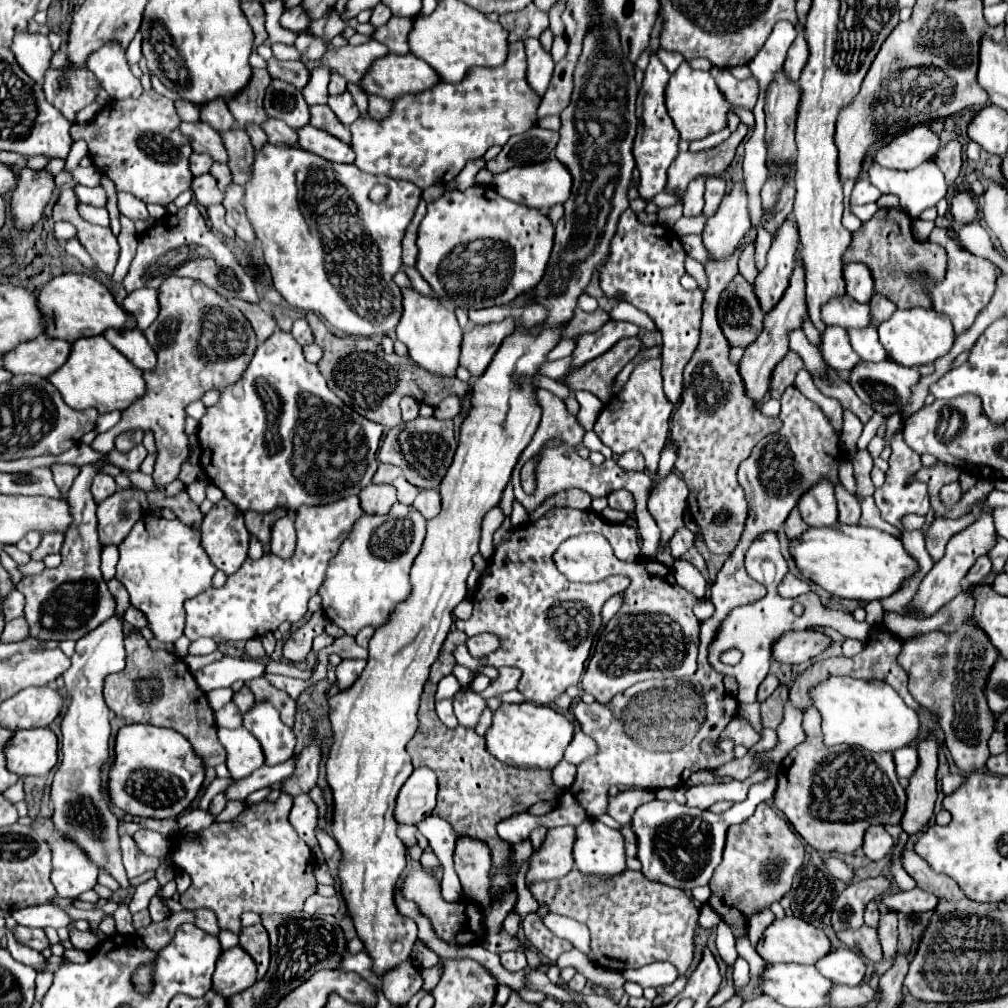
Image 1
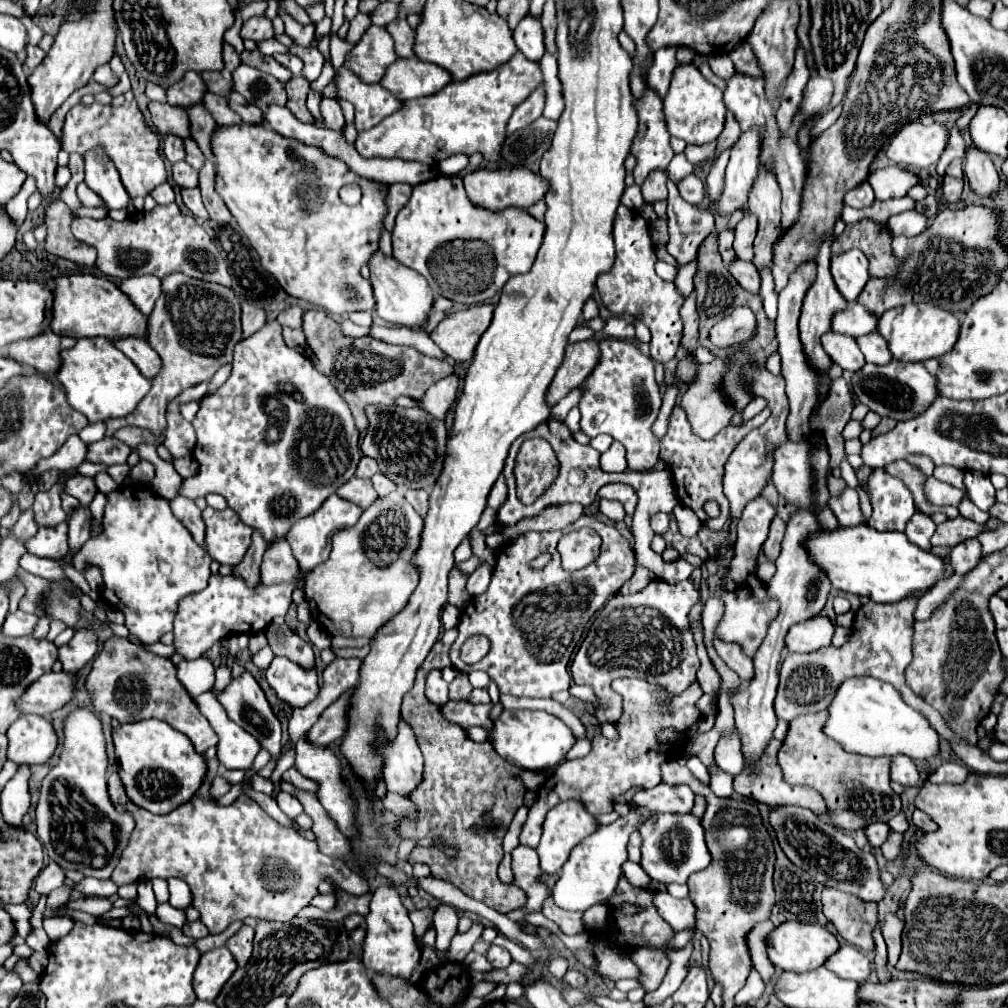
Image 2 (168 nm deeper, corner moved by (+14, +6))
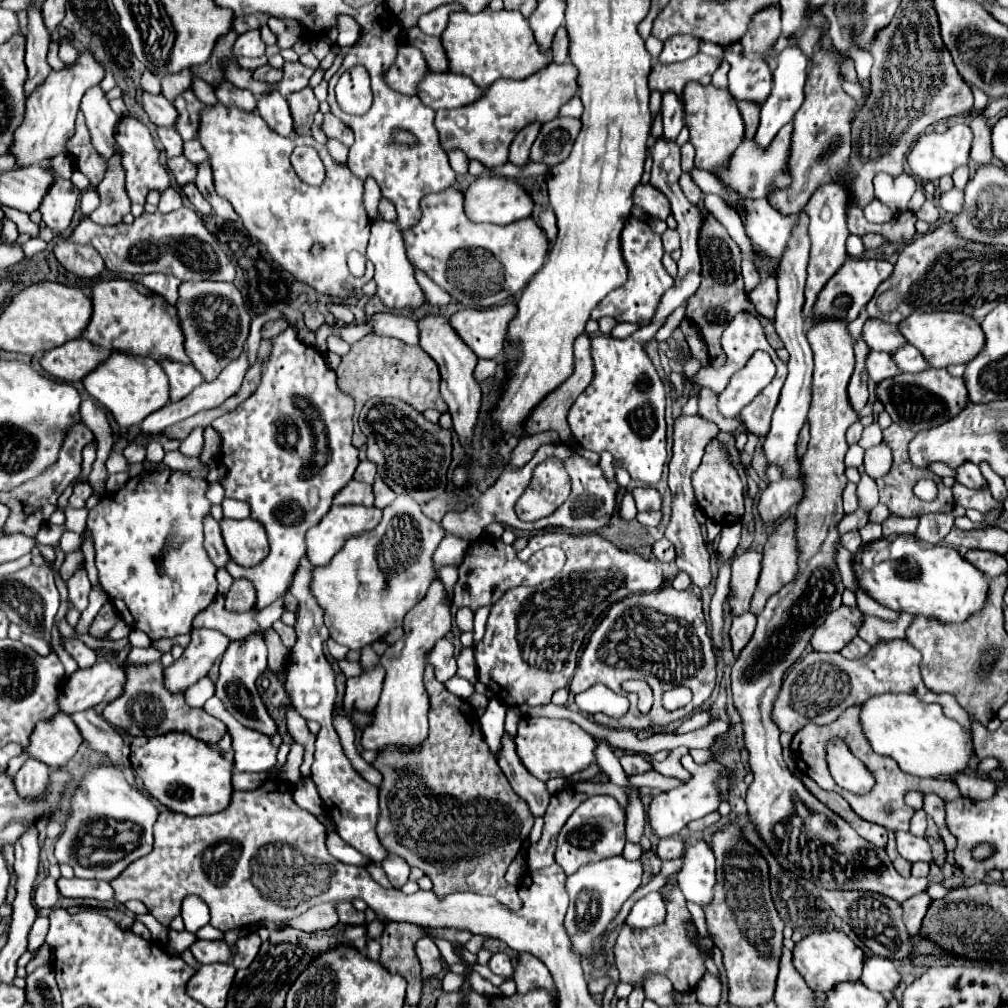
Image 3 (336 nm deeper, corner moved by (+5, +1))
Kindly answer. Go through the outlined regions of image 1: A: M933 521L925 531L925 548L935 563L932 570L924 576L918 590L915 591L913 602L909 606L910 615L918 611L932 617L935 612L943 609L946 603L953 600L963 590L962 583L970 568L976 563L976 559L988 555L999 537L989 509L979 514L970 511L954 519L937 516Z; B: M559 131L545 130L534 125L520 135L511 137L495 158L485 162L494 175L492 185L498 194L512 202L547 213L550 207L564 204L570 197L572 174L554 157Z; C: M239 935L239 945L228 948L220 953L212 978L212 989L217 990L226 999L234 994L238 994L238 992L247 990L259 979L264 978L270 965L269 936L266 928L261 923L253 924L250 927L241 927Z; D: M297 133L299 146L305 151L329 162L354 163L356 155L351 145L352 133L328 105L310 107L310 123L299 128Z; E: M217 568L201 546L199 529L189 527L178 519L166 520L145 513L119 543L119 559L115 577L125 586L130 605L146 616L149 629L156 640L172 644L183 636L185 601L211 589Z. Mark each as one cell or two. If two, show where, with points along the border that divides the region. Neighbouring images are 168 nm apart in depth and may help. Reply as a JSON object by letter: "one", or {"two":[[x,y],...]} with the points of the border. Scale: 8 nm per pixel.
{"A":{"two":[[978,514],[972,523],[958,531],[947,542],[944,552],[935,561]]},"B":{"two":[[553,156],[534,163],[514,165],[494,175]]},"C":{"two":[[239,944],[253,960],[258,979]]},"D":{"two":[[309,124],[331,133],[350,145]]},"E":"one"}

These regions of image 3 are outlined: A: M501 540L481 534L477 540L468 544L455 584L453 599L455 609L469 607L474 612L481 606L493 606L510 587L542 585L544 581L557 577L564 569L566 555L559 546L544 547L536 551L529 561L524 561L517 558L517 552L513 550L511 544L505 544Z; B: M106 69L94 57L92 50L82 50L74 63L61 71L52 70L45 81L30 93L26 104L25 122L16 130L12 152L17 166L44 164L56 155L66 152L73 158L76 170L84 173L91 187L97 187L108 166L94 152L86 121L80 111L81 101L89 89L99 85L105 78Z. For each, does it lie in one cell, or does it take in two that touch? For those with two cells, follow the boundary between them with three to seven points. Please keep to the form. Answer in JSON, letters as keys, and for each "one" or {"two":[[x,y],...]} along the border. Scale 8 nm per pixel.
{"A":"one","B":{"two":[[79,109],[75,115],[73,133],[64,145],[66,151]]}}

